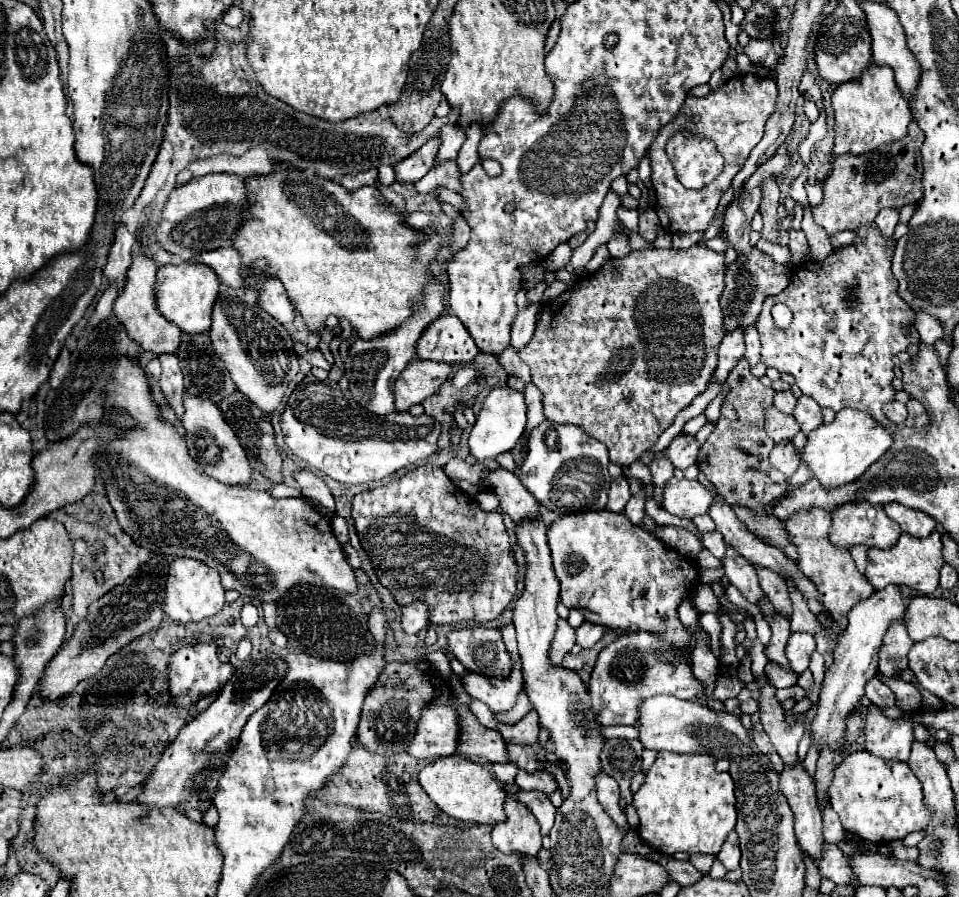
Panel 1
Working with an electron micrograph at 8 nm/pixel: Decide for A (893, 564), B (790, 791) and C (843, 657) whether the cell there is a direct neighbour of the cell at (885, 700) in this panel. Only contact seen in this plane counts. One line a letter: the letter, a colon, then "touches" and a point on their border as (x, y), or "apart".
A: apart
B: apart
C: touches (865, 684)

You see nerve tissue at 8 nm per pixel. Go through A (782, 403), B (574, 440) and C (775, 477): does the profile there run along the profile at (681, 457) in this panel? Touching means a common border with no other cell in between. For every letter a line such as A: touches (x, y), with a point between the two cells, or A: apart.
A: apart
B: apart
C: touches (697, 454)

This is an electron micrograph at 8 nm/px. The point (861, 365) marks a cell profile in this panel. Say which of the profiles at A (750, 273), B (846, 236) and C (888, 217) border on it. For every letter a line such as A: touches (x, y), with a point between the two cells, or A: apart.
A: touches (771, 295)
B: touches (848, 244)
C: touches (880, 232)

